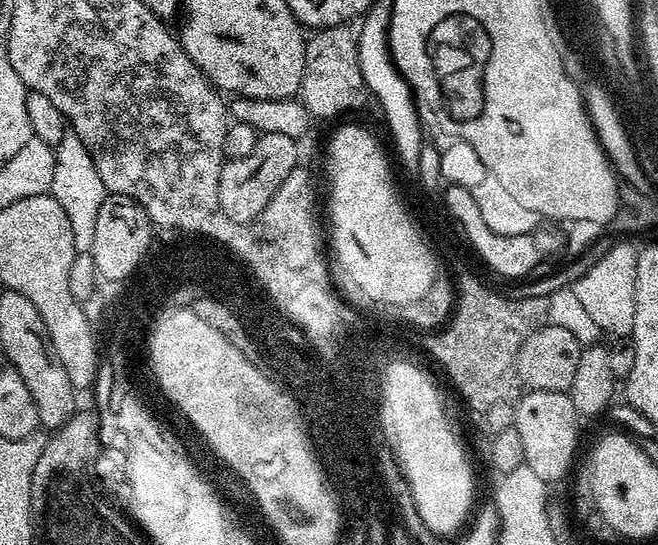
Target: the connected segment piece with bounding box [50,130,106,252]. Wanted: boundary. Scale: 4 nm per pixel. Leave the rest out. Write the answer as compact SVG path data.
M71 130L65 131L62 142L54 149L54 182L51 195L62 206L66 219L70 222L70 231L74 234L74 246L77 252L91 252L94 242L94 230L97 225L98 210L106 197L106 189L102 177L94 167L94 158L90 158L90 150L82 146L82 138Z

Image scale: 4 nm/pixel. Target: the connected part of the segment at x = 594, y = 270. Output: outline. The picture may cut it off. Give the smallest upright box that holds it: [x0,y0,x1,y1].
[572,242,639,338]

